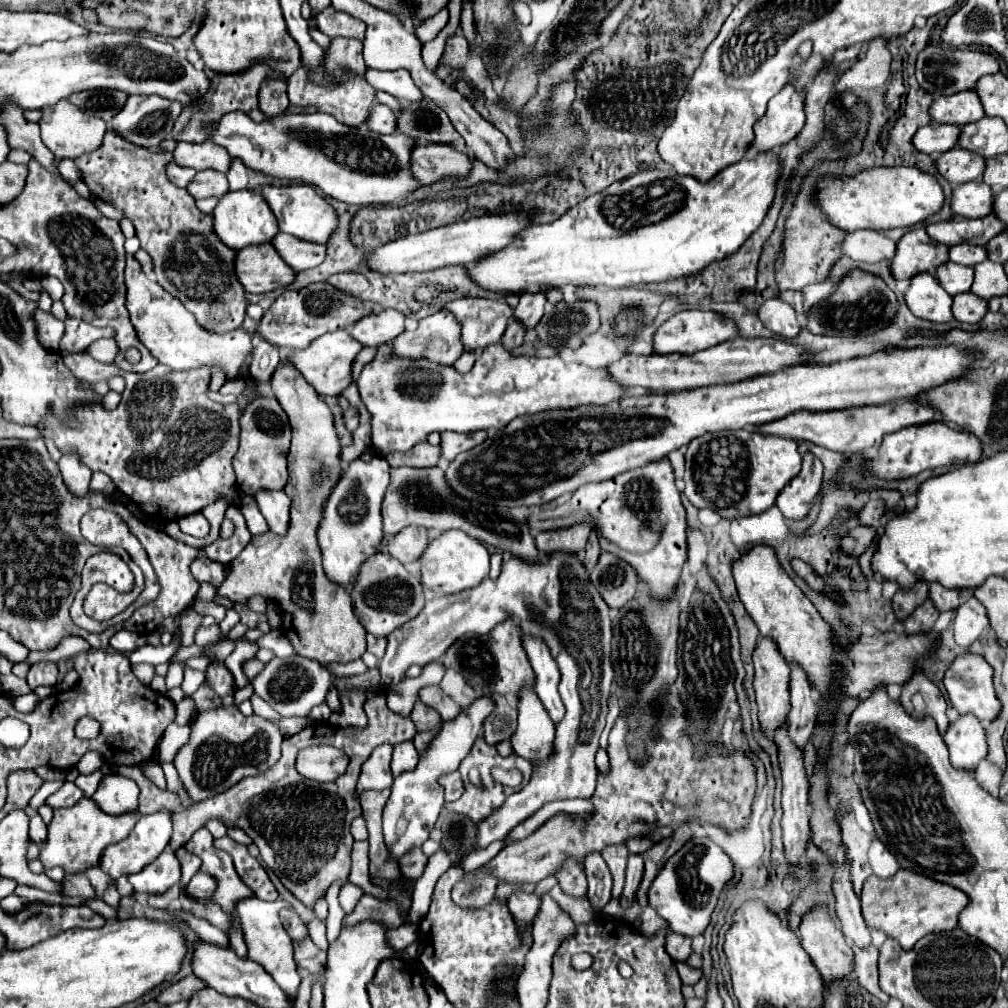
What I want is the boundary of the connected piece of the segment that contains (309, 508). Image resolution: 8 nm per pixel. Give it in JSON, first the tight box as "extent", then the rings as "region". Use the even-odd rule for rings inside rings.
{"extent":[217,364,367,666],"region":[[[281,364],[275,370],[271,378],[271,390],[275,398],[279,400],[279,404],[283,406],[283,410],[287,412],[291,430],[293,430],[293,444],[289,450],[289,482],[285,486],[287,496],[293,500],[289,532],[283,538],[281,536],[253,536],[251,542],[245,546],[245,550],[231,562],[231,574],[217,588],[217,596],[229,598],[241,604],[245,604],[247,598],[253,594],[269,596],[279,604],[281,612],[287,612],[291,616],[291,628],[297,634],[297,638],[291,640],[291,644],[295,642],[293,648],[299,656],[315,658],[323,666],[329,666],[331,662],[353,662],[361,658],[367,650],[365,628],[359,624],[359,620],[353,614],[347,588],[327,580],[327,574],[323,572],[323,566],[321,566],[321,552],[319,552],[317,538],[315,538],[315,530],[321,520],[321,506],[341,476],[341,466],[339,466],[341,446],[339,446],[337,432],[333,426],[333,414],[327,408],[327,404],[317,396],[317,392],[307,384],[307,380],[303,380],[303,376],[291,364]]]}

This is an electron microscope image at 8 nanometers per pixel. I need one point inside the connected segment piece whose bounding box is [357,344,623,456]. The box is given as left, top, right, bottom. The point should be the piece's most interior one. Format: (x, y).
(408, 399)

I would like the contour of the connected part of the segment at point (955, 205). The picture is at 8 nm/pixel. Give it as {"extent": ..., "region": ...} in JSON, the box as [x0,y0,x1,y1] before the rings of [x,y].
{"extent":[951,182,993,218],"region":[[[967,182],[953,190],[951,208],[963,218],[983,218],[993,214],[993,190],[983,182]]]}

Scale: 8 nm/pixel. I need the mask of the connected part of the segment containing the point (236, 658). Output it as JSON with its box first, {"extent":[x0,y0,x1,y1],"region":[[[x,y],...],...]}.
{"extent":[225,640,259,688],"region":[[[239,640],[239,646],[235,646],[235,650],[225,658],[225,666],[227,666],[229,672],[233,674],[237,688],[243,688],[243,686],[249,684],[249,678],[245,676],[241,664],[243,664],[247,658],[253,658],[257,650],[259,650],[257,644],[247,642],[247,640]]]}

